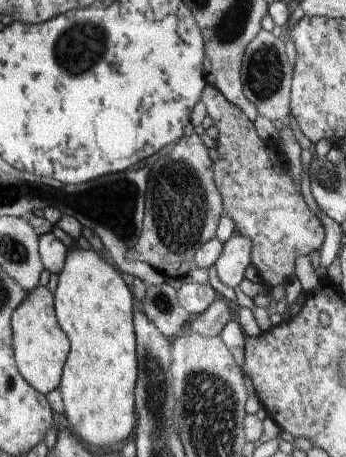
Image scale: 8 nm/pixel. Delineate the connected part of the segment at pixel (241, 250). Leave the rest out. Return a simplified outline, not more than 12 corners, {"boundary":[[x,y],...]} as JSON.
{"boundary":[[233,234],[215,262],[219,280],[237,288],[251,264],[253,242]]}

